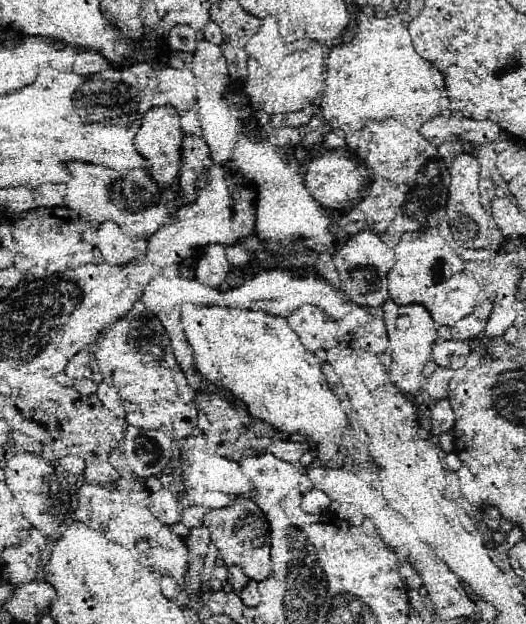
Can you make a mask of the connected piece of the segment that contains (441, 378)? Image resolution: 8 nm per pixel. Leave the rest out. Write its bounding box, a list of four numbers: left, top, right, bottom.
[424,367,452,401]

